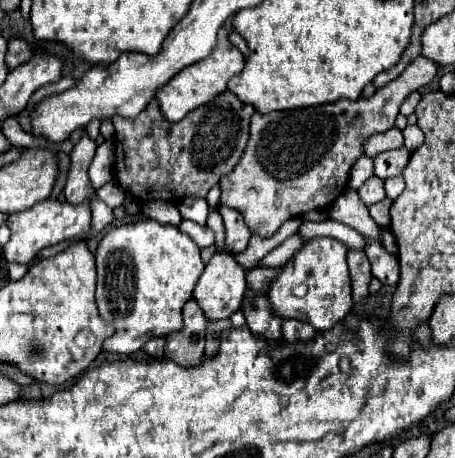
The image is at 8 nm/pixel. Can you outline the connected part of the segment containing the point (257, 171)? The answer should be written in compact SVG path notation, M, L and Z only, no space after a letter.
M416 57L398 79L380 87L370 99L362 97L358 101L336 101L328 105L268 115L254 113L250 119L250 139L244 149L244 155L240 157L240 163L234 167L234 171L222 177L222 205L240 211L250 231L262 237L274 235L286 219L300 217L308 211L324 209L348 187L350 169L364 155L362 143L374 133L392 129L404 99L412 91L418 91L420 87L428 85L434 79L436 71L436 63L430 63L430 59L424 57Z

